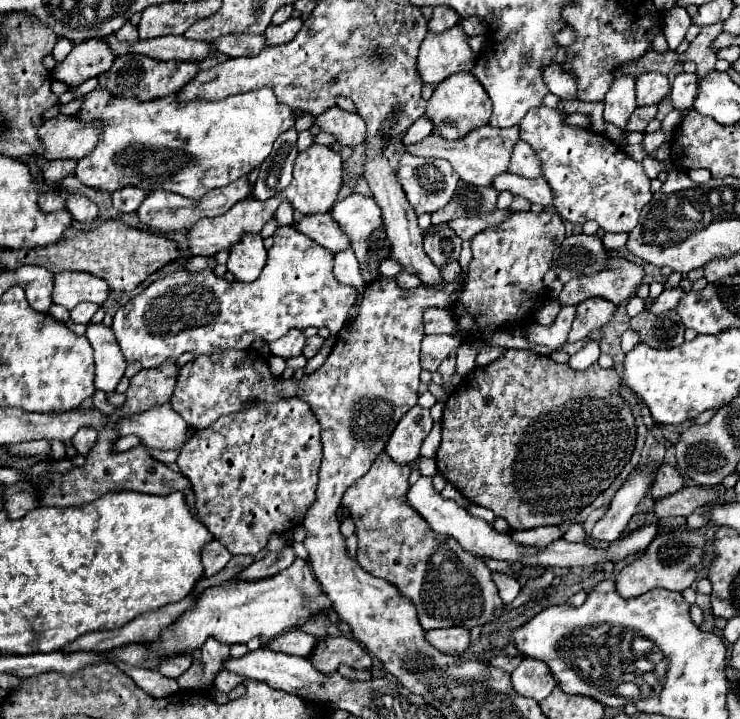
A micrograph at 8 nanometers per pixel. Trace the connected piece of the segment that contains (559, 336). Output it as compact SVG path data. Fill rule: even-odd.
M573 305L561 307L561 311L559 311L559 315L557 315L557 321L555 321L553 325L543 327L543 325L539 325L539 323L533 323L533 325L523 333L525 339L527 339L529 343L545 345L545 347L549 347L551 351L559 349L559 347L565 343L565 339L567 339L569 327L571 327L571 323L573 323L573 319L575 319L575 311L577 311L577 307L573 307Z

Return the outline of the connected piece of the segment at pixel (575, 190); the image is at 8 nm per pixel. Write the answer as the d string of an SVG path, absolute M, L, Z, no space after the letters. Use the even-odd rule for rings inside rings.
M541 105L531 109L519 125L521 139L533 145L541 157L543 177L549 181L555 195L553 205L559 215L571 223L583 225L597 221L605 233L629 233L637 225L641 209L653 197L649 189L651 181L641 163L627 157L609 137L593 131L577 131L565 125L563 119L563 113Z

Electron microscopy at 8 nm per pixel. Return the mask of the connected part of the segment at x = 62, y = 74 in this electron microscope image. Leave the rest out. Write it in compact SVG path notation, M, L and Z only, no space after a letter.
M89 39L77 43L73 51L51 71L51 77L67 83L69 87L77 87L91 77L99 77L109 71L115 57L113 49L103 39Z

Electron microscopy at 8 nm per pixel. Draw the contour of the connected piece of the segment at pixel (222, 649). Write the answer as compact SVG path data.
M209 637L201 647L201 663L193 663L191 669L177 679L177 685L181 689L199 687L203 683L211 685L213 677L221 671L221 661L225 661L225 657L229 657L229 645Z

